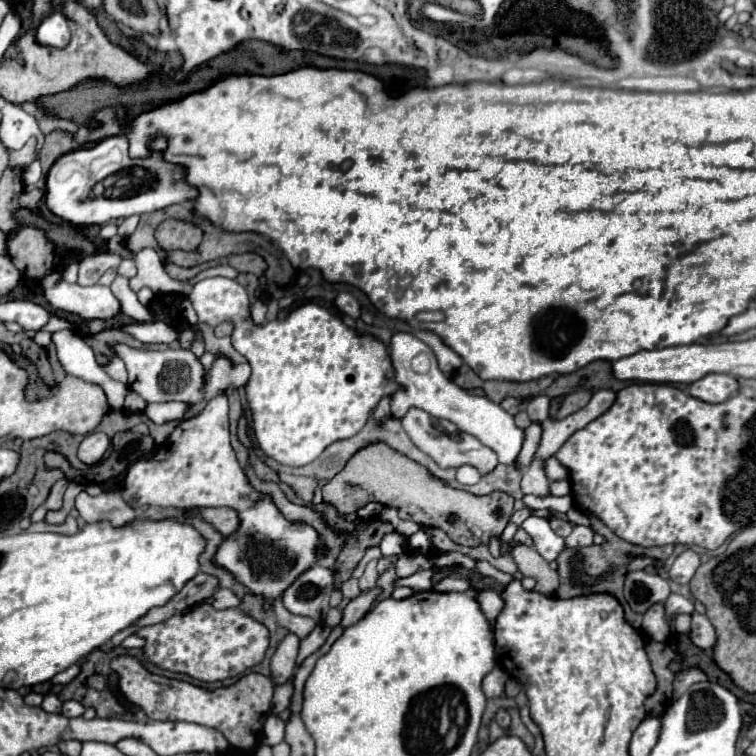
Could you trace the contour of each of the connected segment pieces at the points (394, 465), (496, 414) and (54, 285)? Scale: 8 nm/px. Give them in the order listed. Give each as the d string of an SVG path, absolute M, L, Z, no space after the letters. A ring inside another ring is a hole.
M377 441L359 449L345 463L345 467L331 481L323 485L321 493L327 503L333 503L345 515L355 513L359 507L375 499L387 507L395 507L401 519L443 529L455 543L469 545L469 547L487 543L491 535L495 537L501 535L501 531L505 529L513 513L511 495L493 491L481 497L469 491L449 487L439 477L433 477L425 465L391 449L383 441Z
M397 333L391 339L391 363L393 363L393 371L395 371L395 383L397 383L397 391L391 397L391 415L401 419L411 407L419 407L423 411L427 411L431 417L439 419L449 419L453 421L461 431L477 437L483 445L491 447L497 457L499 463L505 465L513 465L521 443L523 443L523 429L519 429L513 423L513 415L507 413L501 405L489 401L487 397L481 395L471 395L467 391L463 391L461 387L457 387L453 381L449 381L441 369L437 367L437 359L433 355L433 351L419 341L417 337L409 335L409 333ZM419 353L427 353L431 359L431 369L425 375L419 375L411 369L411 359Z
M53 271L41 279L41 289L47 301L65 313L75 313L83 319L103 319L109 321L121 311L119 299L109 287L103 285L71 285L59 279L59 273Z

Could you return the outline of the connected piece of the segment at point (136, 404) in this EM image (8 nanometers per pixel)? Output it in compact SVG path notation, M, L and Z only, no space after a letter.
M129 391L127 399L125 399L125 409L131 413L143 413L147 407L147 403L143 401L143 397L139 397L135 391Z

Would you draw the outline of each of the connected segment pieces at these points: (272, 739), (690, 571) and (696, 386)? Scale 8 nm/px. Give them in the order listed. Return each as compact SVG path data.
M269 715L265 721L265 727L263 727L263 743L277 745L283 741L283 733L285 733L285 723L279 717Z
M687 549L687 551L683 551L677 559L675 559L675 563L671 565L671 569L669 569L669 575L671 575L671 579L675 581L675 583L689 583L691 581L691 577L695 575L695 571L697 571L697 567L699 567L699 555L695 553L695 551L691 551L691 549Z
M709 373L705 377L701 377L699 381L693 381L687 391L693 397L699 397L701 401L707 403L719 403L725 401L727 397L731 397L735 391L739 389L737 379L725 373Z

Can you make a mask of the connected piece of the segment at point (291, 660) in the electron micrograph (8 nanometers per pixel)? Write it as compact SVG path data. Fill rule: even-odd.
M289 633L277 647L275 655L271 657L271 667L273 667L273 683L281 685L287 683L293 677L295 671L295 659L297 659L297 649L299 649L299 637Z

